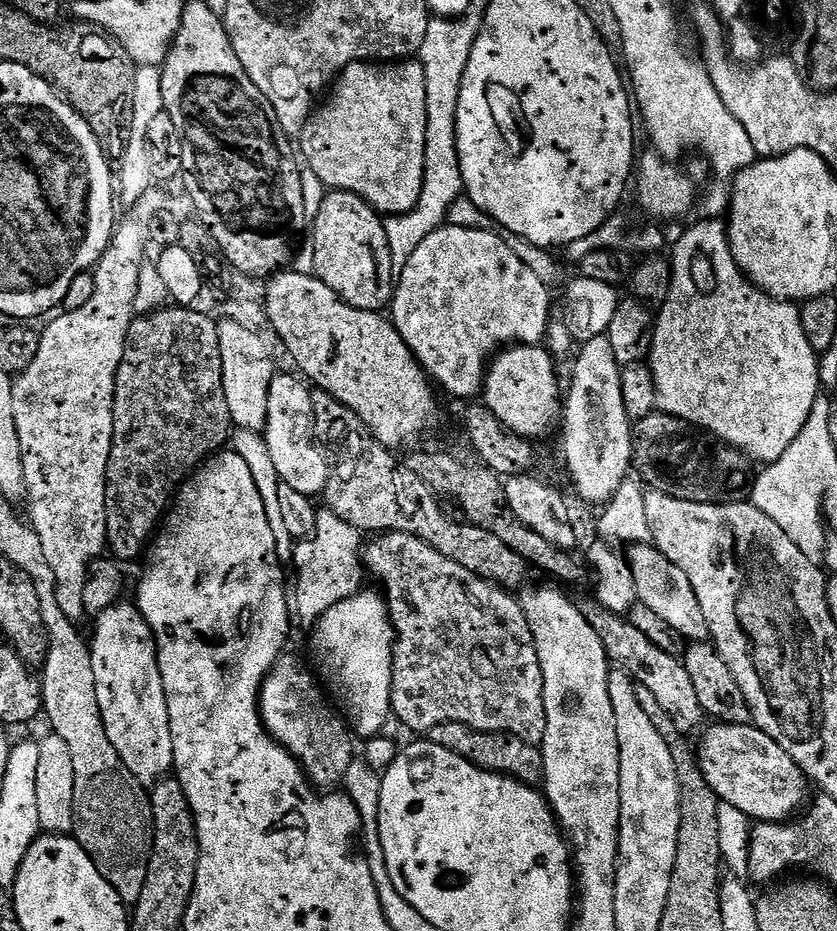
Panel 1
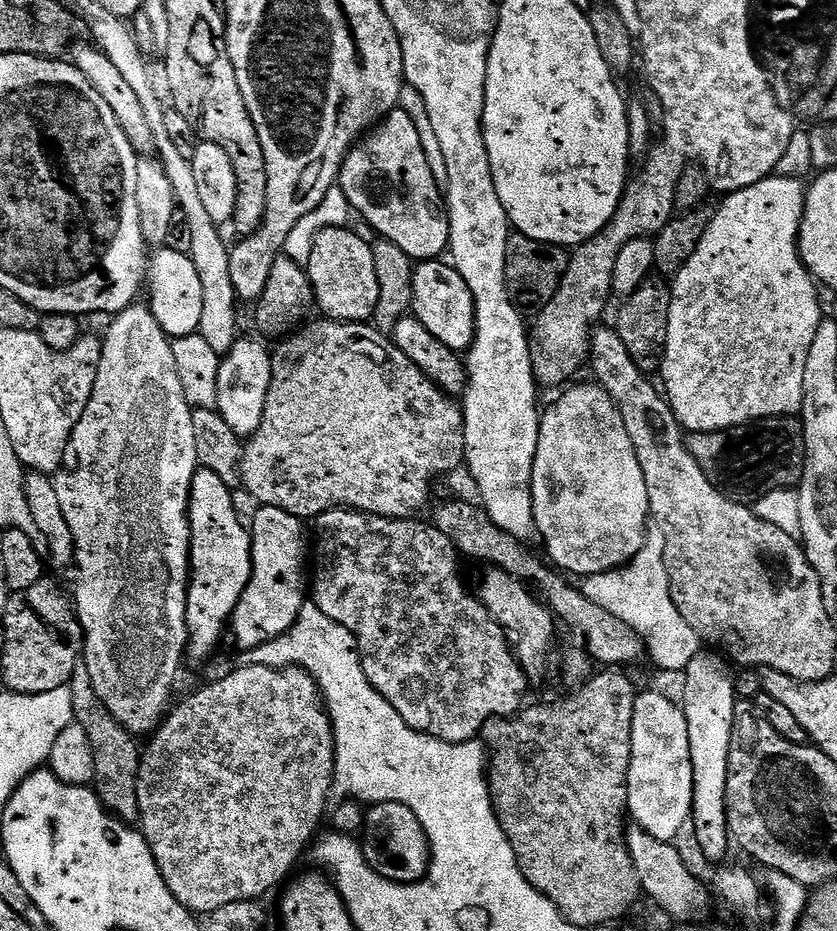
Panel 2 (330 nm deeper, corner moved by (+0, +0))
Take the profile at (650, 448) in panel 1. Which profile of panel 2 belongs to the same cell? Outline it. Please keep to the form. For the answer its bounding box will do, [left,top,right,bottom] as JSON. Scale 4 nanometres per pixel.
[686,416,806,505]

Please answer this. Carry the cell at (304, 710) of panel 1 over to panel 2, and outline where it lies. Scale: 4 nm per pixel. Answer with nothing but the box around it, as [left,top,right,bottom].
[139,663,336,914]

